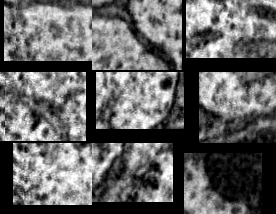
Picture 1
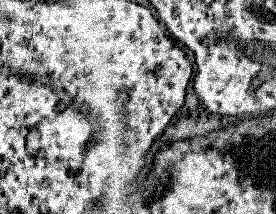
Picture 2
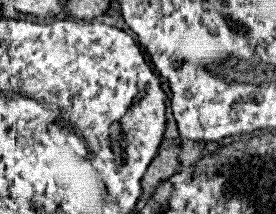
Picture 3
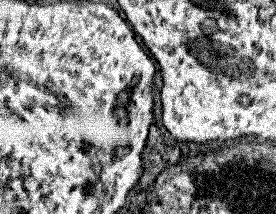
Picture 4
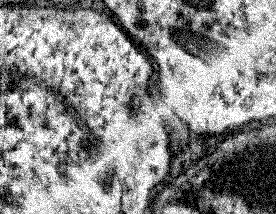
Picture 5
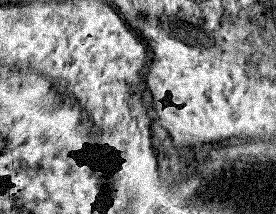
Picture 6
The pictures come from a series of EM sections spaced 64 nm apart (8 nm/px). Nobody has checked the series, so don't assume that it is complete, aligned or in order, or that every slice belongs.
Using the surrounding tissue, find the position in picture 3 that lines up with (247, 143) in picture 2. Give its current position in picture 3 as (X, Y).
(235, 162)

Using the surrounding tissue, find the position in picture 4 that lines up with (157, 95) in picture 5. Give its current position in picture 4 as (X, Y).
(151, 88)

